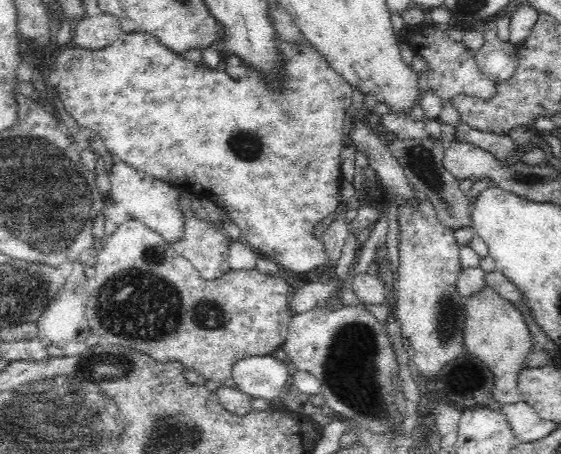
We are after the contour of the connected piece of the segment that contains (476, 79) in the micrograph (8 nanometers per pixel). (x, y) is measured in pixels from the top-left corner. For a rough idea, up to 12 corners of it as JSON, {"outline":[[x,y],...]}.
{"outline":[[416,25],[408,46],[428,65],[410,110],[425,121],[421,100],[467,95],[488,101],[496,83],[476,65],[476,51],[449,34]]}

